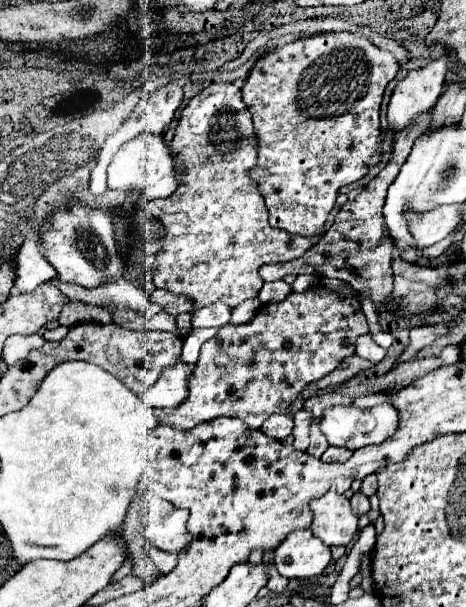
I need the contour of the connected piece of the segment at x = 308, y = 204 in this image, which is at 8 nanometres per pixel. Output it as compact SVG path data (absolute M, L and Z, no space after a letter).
M351 32L297 38L255 62L243 86L243 102L253 114L259 138L259 160L251 170L251 178L265 198L271 226L315 240L323 236L323 226L335 206L339 188L363 178L381 160L379 106L385 86L395 78L397 70L399 66L391 52L379 50L369 40L361 40L361 34Z

